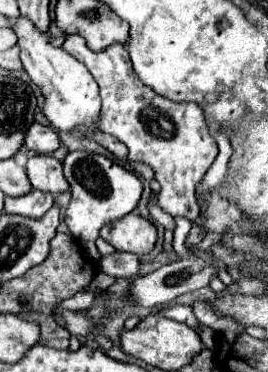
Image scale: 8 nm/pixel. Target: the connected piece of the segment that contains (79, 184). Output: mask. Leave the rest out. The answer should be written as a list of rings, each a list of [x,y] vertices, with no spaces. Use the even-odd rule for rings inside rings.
[[[72,151],[64,159],[64,175],[72,189],[72,201],[66,209],[66,223],[78,241],[96,241],[104,225],[132,213],[142,197],[140,179],[104,155]]]

